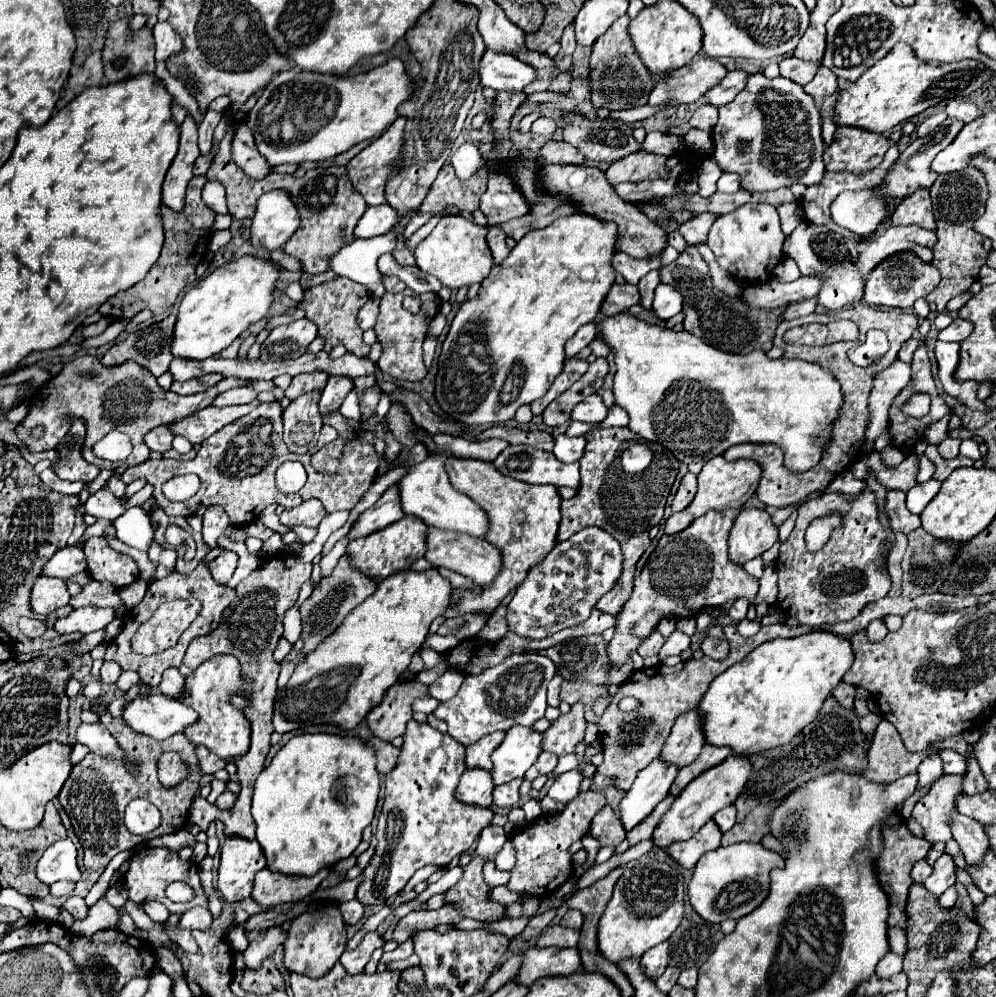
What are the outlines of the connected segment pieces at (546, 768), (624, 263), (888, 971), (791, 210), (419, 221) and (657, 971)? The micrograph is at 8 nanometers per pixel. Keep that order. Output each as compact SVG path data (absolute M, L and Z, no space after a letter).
M542 752L538 756L536 764L532 764L532 768L526 772L524 778L528 778L532 782L540 774L552 774L552 770L556 768L556 760L558 760L558 756L552 756L552 752Z
M668 246L660 258L646 258L646 260L636 260L624 252L616 252L612 258L612 266L616 272L620 272L626 278L628 284L638 284L638 280L644 274L670 264L672 260L676 260L676 256L678 256L678 252L672 246Z
M888 952L888 954L880 960L880 964L876 966L876 974L878 974L880 978L890 978L890 976L894 976L894 974L898 974L898 972L902 972L902 956L898 956L898 954L894 954L894 952Z
M790 202L782 204L778 208L780 222L782 222L782 232L788 236L800 222L804 222L804 210L800 208L800 202Z
M418 212L416 216L412 216L412 220L410 220L408 226L406 226L406 234L404 234L404 236L408 238L408 236L414 234L416 230L418 230L420 226L424 226L430 218L432 218L432 214L422 214L422 212Z
M668 942L658 944L656 948L650 948L640 958L640 964L642 964L642 970L644 970L646 978L656 980L666 970L666 964L668 964Z

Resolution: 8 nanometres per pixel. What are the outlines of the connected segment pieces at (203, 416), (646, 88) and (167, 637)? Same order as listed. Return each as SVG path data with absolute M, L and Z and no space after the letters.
M254 400L254 402L244 404L244 406L228 406L228 408L208 406L208 408L200 410L200 412L196 412L194 416L186 416L184 420L168 424L168 428L172 428L174 436L180 434L180 436L188 438L192 444L200 444L202 440L206 440L208 436L212 436L214 432L218 432L220 428L224 428L232 420L252 412L258 404L260 402Z
M620 16L596 42L590 56L590 100L592 106L608 110L628 110L648 104L648 96L654 88L652 74L644 68L642 60L636 56L632 42L628 38L628 16Z
M196 598L170 600L156 608L150 620L146 620L132 636L132 650L138 654L156 654L174 646L180 634L198 616L200 602Z

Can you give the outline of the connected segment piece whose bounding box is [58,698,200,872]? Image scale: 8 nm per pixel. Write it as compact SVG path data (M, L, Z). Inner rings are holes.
M100 698L92 700L92 706L96 706L96 704L102 708L98 712L100 722L112 732L116 742L120 742L120 748L130 758L140 760L140 772L138 772L138 776L130 776L120 758L96 756L96 754L88 752L88 756L72 768L72 774L68 776L64 788L60 790L58 802L62 804L66 814L70 816L74 832L76 832L76 836L78 836L82 848L84 848L84 866L90 872L104 870L108 866L108 862L122 850L130 850L130 848L138 846L140 842L148 842L152 838L178 832L184 824L188 824L188 812L190 812L192 800L194 800L194 796L198 792L198 786L200 786L198 758L196 758L196 752L194 752L196 746L184 734L176 734L170 740L152 740L150 736L144 736L144 734L128 728L128 724L124 724L122 718L112 718L106 704ZM168 750L174 750L174 752L182 754L186 764L188 764L188 770L190 770L188 780L178 784L176 788L170 788L170 790L164 788L158 782L158 774L156 774L156 762L158 762L160 754L168 752ZM134 798L144 798L144 800L152 802L162 815L160 826L146 836L130 834L124 826L124 808Z

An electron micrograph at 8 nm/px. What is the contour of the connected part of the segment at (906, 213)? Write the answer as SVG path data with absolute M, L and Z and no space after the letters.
M928 190L914 192L906 200L902 200L894 214L892 214L892 224L894 226L904 226L904 224L916 224L926 230L936 230L936 222L932 216L932 204L930 204L930 194Z

